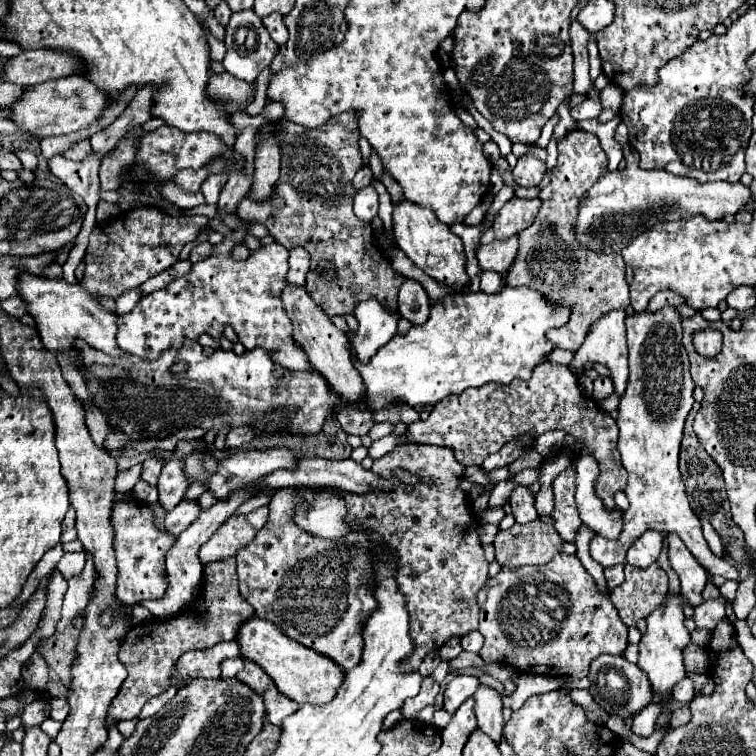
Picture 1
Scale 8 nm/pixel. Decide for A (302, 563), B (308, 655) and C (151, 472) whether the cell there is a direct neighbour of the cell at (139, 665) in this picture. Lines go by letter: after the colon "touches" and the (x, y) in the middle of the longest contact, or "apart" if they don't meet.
A: touches (239, 590)
B: touches (241, 624)
C: apart

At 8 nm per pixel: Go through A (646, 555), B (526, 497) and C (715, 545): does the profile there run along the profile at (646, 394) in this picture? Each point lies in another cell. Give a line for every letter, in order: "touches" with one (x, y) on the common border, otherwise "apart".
A: touches (638, 538)
B: apart
C: touches (705, 538)

